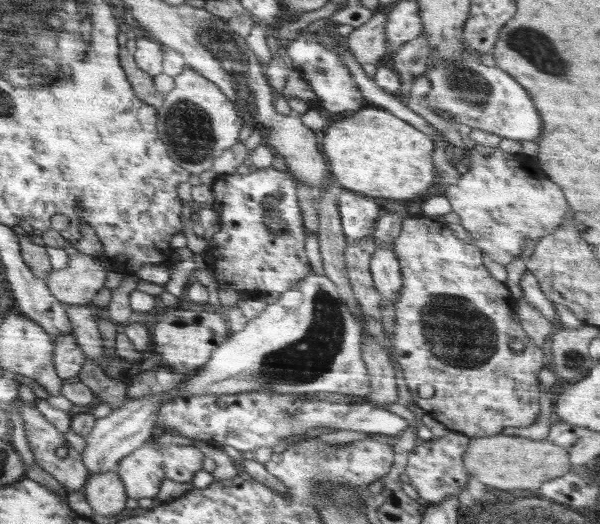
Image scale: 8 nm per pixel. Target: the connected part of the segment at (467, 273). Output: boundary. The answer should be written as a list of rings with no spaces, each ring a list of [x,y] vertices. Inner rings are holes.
[[[423,215],[410,216],[402,221],[401,231],[398,237],[394,239],[393,252],[399,261],[402,273],[402,287],[400,287],[400,297],[396,300],[394,310],[396,321],[392,324],[394,334],[394,350],[396,362],[402,368],[404,380],[408,390],[412,394],[414,403],[422,408],[426,414],[429,414],[448,428],[450,431],[462,433],[468,438],[482,438],[498,434],[502,434],[503,428],[506,426],[514,426],[516,428],[526,428],[532,426],[538,416],[540,416],[539,397],[542,392],[539,388],[539,372],[548,364],[548,354],[546,348],[538,348],[536,344],[532,344],[532,340],[528,338],[524,325],[520,322],[518,316],[517,299],[510,293],[505,282],[500,282],[492,277],[487,268],[483,264],[482,251],[476,245],[468,244],[465,241],[454,236],[452,230],[447,227],[446,223],[439,219],[426,217]],[[508,340],[520,340],[524,348],[518,354],[510,352],[508,348]],[[421,384],[432,384],[434,386],[434,396],[432,398],[420,398],[418,387]]]

